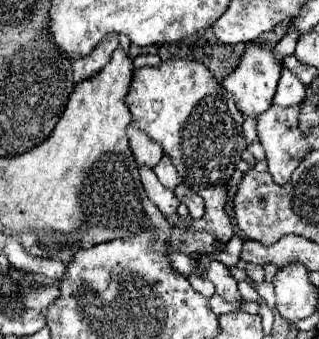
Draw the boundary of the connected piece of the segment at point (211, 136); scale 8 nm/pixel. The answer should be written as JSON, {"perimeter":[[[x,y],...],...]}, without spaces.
{"perimeter":[[[170,58],[160,66],[136,70],[126,102],[132,112],[132,122],[162,144],[164,152],[176,164],[182,182],[204,198],[204,216],[200,220],[186,218],[186,228],[196,232],[204,230],[220,244],[228,242],[234,236],[234,228],[226,214],[226,188],[228,178],[236,170],[236,162],[242,160],[242,152],[246,150],[246,138],[242,134],[244,116],[234,96],[202,62]]]}

